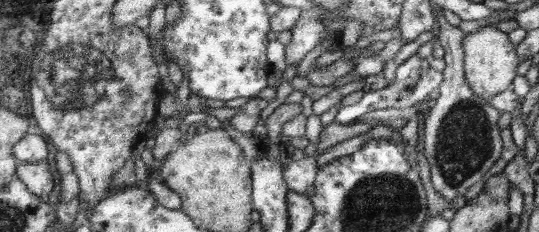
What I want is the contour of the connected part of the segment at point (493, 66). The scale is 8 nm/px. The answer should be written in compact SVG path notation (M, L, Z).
M496 24L479 28L476 33L464 35L462 49L465 53L463 61L465 80L469 83L474 95L488 101L493 95L512 88L512 80L516 77L516 69L518 69L518 65L521 61L516 51L516 46L510 42L509 35L499 31Z

